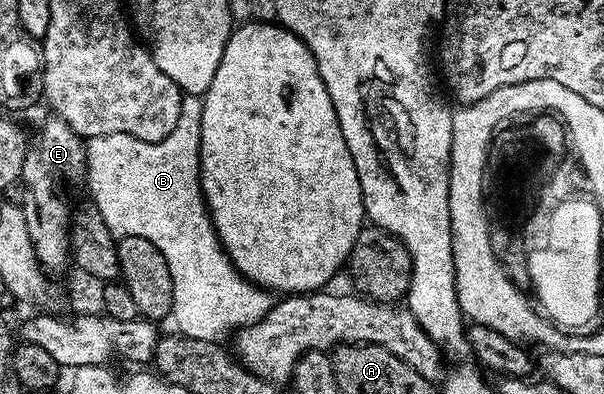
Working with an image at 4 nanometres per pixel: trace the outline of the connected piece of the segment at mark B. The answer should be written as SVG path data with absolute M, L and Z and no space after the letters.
M184 94L182 112L178 124L166 140L147 142L125 134L111 134L87 139L86 183L90 201L102 212L106 228L110 228L113 238L119 240L126 236L142 236L150 240L154 248L162 252L174 280L174 304L171 321L176 321L175 329L194 340L220 342L241 326L249 326L262 320L270 312L274 301L273 295L263 286L248 281L239 274L228 259L216 229L212 227L212 217L208 215L208 206L204 203L204 193L200 187L200 140L202 138L203 97Z

